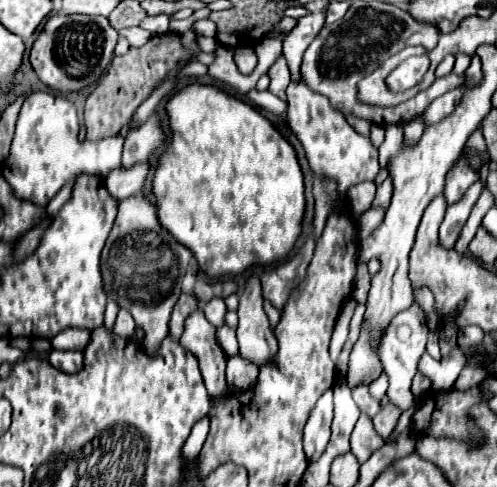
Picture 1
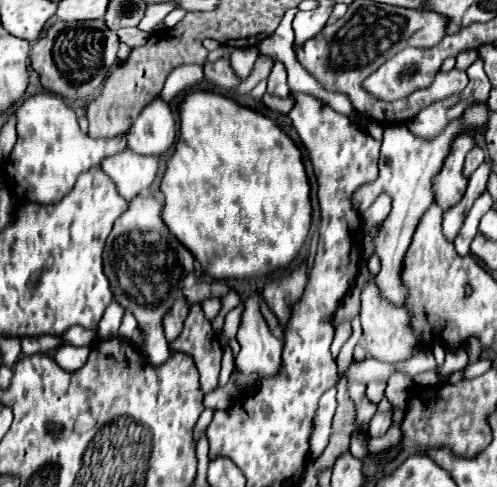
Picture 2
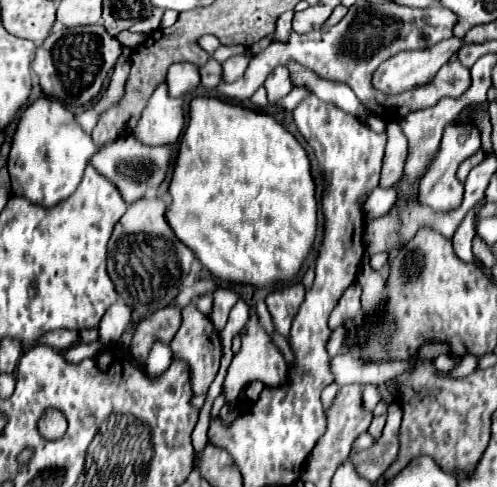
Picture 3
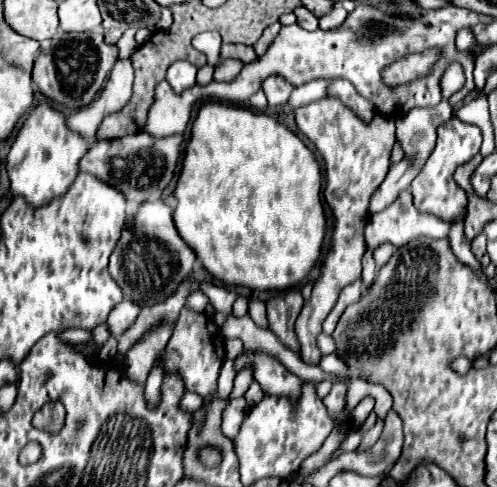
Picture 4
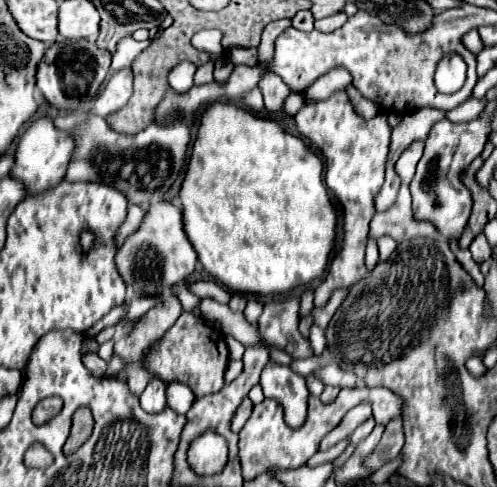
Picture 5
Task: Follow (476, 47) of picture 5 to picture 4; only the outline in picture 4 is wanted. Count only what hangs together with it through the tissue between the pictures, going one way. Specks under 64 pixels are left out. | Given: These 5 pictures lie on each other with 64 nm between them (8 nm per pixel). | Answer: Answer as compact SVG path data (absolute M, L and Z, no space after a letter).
M464 28L464 30L458 32L458 36L456 36L456 46L460 46L462 50L472 50L476 44L478 44L478 42L476 42L472 30L466 30L466 28Z

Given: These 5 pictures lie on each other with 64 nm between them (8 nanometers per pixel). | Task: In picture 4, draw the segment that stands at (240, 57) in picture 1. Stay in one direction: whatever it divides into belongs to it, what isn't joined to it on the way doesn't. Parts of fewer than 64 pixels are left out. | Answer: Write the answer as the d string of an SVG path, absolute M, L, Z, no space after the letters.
M222 60L214 70L214 80L216 82L234 80L236 72L240 72L240 68L242 68L242 62L238 62L238 60Z

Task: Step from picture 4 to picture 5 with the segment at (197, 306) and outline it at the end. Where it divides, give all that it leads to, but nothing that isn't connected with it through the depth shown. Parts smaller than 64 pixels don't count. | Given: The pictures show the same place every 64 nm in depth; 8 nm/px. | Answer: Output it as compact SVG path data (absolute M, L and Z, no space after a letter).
M172 288L172 294L180 300L180 304L182 304L182 308L184 308L186 312L192 310L192 308L196 308L198 302L200 302L200 298L196 298L194 294L190 294L190 292L184 290L184 288Z

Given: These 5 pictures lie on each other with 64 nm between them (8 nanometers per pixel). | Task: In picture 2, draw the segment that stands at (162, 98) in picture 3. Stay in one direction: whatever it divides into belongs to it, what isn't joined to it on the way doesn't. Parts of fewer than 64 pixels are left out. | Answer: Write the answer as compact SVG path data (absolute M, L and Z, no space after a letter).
M156 96L138 116L132 132L128 132L128 146L140 154L162 154L172 148L178 132L178 114L168 102Z

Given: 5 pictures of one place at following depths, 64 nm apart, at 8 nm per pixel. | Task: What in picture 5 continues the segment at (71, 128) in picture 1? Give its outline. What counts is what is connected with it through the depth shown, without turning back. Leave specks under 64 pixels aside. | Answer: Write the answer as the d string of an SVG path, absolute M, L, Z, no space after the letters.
M48 116L34 118L30 122L30 126L26 128L26 132L18 140L18 148L14 152L16 164L12 168L12 178L20 180L28 188L30 196L40 194L48 188L54 188L56 184L62 182L68 160L72 156L72 148L74 148L74 144L72 144L70 134L56 130L52 124L52 118L48 118Z

